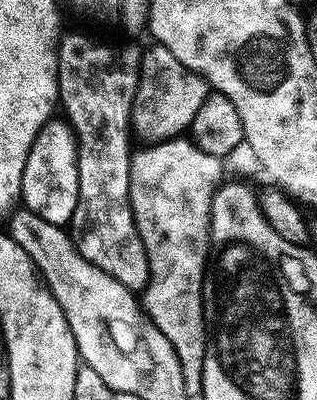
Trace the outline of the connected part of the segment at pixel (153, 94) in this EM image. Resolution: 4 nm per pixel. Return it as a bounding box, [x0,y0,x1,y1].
[132,43,208,138]

